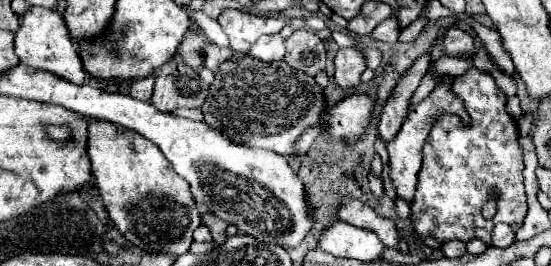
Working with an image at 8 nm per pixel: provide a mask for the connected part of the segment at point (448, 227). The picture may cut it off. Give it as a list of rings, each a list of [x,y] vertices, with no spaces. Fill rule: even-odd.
[[[470,67],[464,75],[452,79],[452,93],[464,101],[464,107],[472,119],[472,127],[464,127],[462,119],[454,113],[442,113],[436,119],[436,125],[432,127],[428,139],[424,141],[424,159],[422,159],[422,169],[418,173],[418,185],[416,185],[416,195],[412,201],[412,225],[418,235],[430,235],[438,241],[450,241],[450,239],[460,239],[460,241],[470,241],[474,239],[474,229],[482,227],[492,231],[492,227],[498,221],[516,225],[524,221],[526,217],[526,191],[524,191],[524,177],[522,177],[522,147],[518,143],[518,125],[514,117],[506,111],[506,95],[496,87],[494,77],[488,71],[480,71],[476,67]],[[498,189],[498,213],[492,219],[484,219],[480,209],[484,201],[490,197],[490,191]]]

